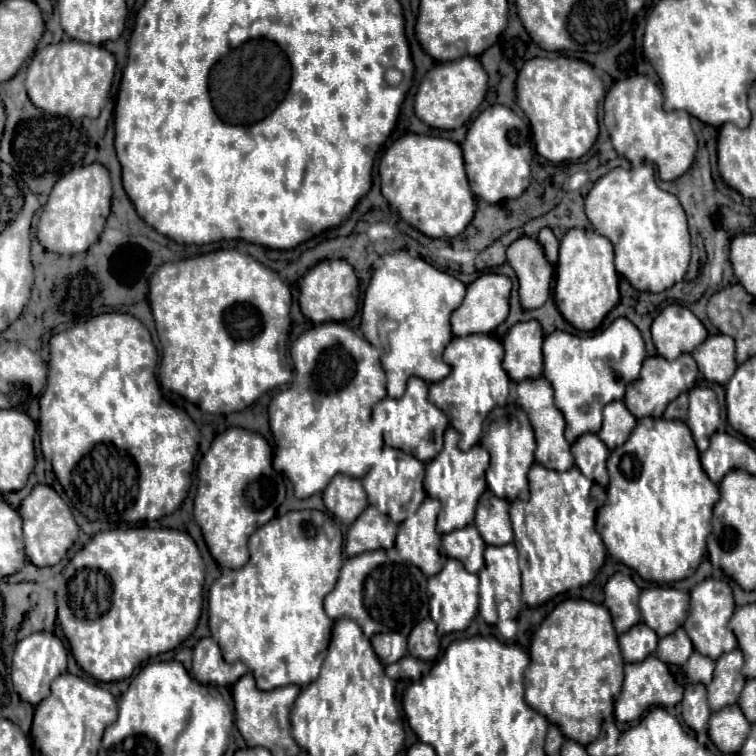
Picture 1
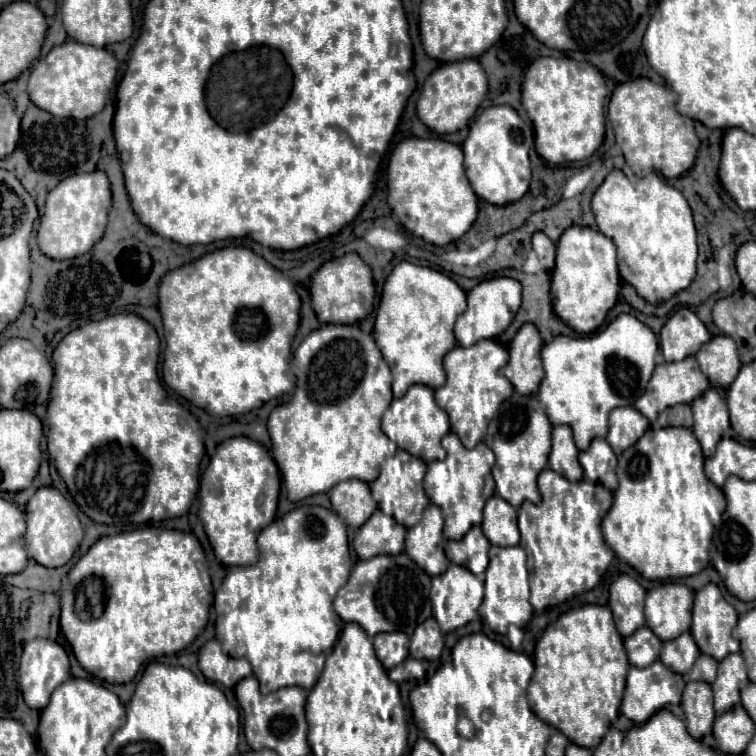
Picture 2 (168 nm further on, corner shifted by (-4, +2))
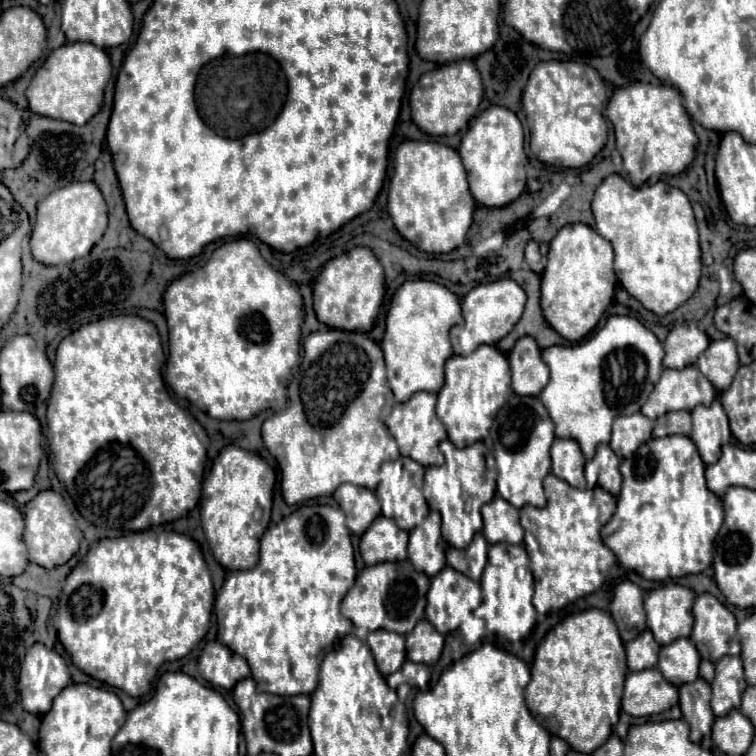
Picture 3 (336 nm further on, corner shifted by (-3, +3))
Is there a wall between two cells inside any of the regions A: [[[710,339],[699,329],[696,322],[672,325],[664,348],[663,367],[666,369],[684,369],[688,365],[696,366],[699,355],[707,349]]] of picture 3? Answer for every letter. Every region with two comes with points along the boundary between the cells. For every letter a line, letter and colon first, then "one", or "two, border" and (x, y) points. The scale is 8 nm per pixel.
A: one

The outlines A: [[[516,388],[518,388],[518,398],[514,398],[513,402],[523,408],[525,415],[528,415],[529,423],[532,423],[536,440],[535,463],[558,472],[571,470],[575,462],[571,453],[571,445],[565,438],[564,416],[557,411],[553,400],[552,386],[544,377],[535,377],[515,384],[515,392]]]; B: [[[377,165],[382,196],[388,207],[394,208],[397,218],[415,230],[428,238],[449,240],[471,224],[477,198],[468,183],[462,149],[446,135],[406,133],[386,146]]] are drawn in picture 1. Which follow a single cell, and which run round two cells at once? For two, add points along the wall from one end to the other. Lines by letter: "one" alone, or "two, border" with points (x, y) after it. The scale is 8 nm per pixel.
A: one
B: one

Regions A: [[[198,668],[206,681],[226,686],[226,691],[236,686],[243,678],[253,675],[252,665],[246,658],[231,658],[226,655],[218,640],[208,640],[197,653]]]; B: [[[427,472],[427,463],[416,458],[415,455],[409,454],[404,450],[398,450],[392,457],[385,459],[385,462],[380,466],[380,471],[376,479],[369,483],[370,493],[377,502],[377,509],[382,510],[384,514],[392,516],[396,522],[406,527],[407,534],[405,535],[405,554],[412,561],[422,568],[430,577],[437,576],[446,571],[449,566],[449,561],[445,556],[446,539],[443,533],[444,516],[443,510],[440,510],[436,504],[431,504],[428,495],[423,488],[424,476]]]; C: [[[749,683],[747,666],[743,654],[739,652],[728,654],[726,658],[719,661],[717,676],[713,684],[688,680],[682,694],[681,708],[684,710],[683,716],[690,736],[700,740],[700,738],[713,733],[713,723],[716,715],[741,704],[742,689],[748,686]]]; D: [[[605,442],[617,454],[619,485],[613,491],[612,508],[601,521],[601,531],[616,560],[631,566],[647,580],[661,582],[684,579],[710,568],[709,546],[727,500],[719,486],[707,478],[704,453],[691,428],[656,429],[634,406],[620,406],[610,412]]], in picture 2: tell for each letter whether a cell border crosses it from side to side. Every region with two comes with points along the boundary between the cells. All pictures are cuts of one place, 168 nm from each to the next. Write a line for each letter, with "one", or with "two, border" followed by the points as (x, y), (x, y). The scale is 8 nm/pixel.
A: one
B: two, border (430, 503), (423, 510), (419, 521), (407, 529)
C: two, border (711, 684), (713, 710), (717, 714)
D: two, border (649, 425), (634, 442), (617, 457)

